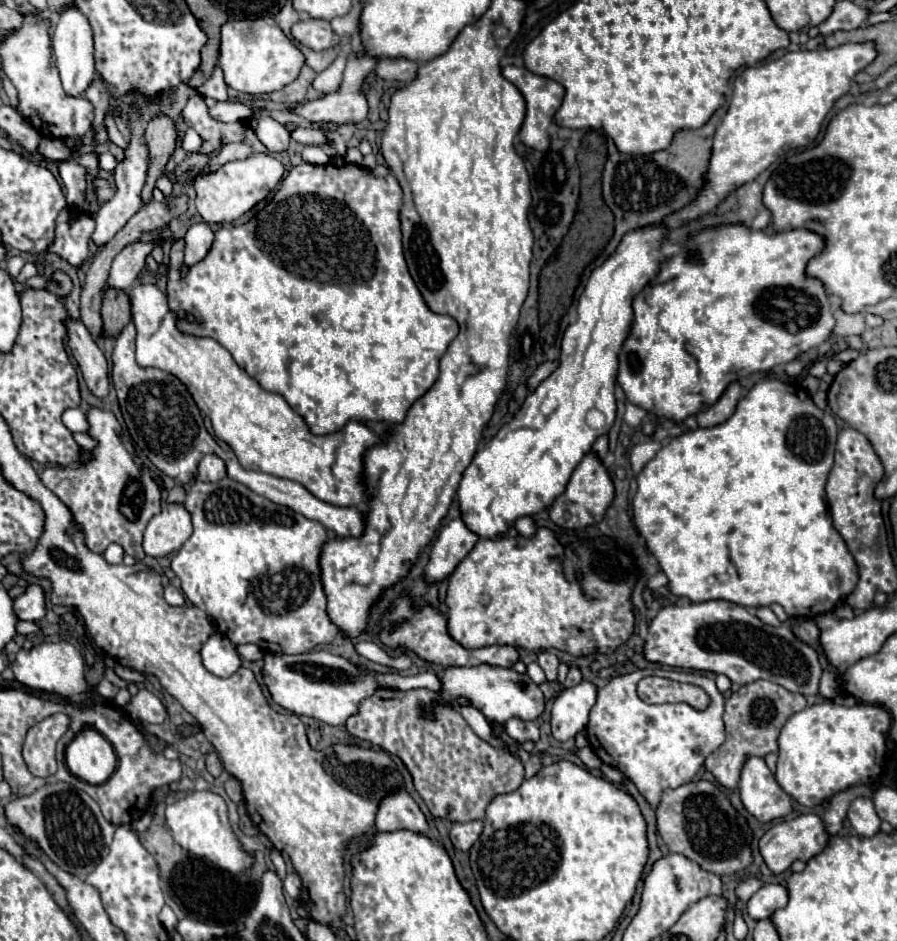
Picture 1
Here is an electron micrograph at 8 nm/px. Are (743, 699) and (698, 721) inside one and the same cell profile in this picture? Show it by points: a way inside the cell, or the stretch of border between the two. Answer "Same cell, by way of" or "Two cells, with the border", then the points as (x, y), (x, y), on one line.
Two cells, with the border (703, 769), (706, 758), (713, 751), (716, 751), (725, 740), (725, 724), (723, 721), (725, 700)

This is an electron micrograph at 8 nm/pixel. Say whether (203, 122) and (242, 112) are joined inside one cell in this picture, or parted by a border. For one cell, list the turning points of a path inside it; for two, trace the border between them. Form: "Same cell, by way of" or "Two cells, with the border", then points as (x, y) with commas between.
Two cells, with the border (208, 108), (208, 114), (210, 114), (210, 116), (212, 116), (214, 120), (218, 120), (218, 122), (234, 123), (241, 121), (244, 123)

